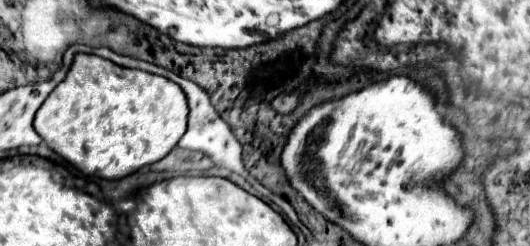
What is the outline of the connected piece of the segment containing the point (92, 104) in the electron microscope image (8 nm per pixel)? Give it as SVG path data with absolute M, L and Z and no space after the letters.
M76 54L66 78L50 92L48 100L44 100L44 104L38 108L34 128L56 154L76 166L82 174L116 180L136 172L146 164L162 160L184 136L186 118L186 96L182 88L172 84L172 80L144 70L122 68L94 54Z

